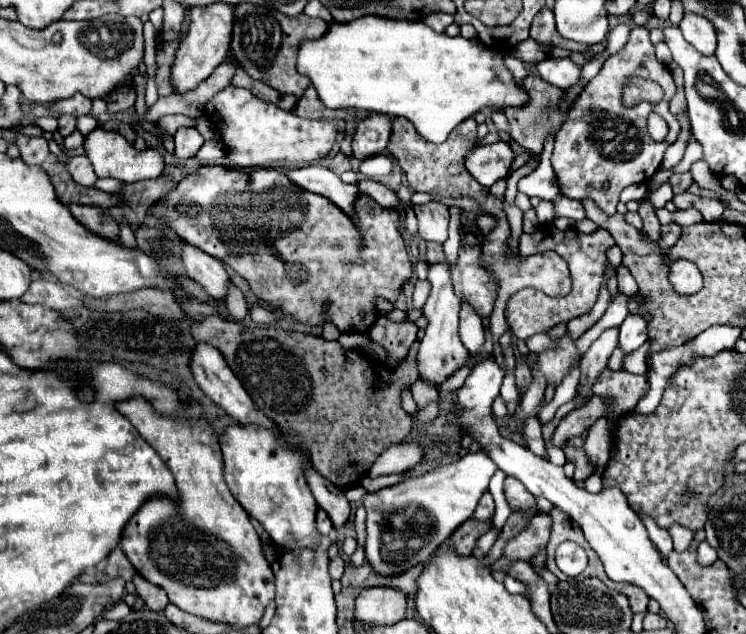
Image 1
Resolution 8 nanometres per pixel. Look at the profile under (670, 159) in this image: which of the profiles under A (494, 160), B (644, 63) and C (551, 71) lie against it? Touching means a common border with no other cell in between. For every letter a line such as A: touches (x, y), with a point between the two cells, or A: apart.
A: apart
B: touches (673, 142)
C: apart

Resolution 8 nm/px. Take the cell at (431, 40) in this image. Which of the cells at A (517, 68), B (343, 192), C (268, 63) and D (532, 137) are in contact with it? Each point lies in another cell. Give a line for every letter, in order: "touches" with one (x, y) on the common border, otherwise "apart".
A: touches (509, 70)
B: apart
C: touches (297, 55)
D: touches (524, 103)

